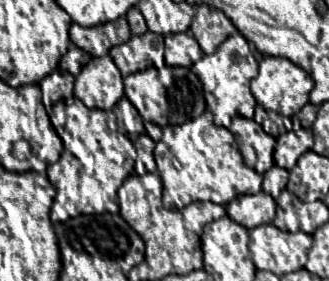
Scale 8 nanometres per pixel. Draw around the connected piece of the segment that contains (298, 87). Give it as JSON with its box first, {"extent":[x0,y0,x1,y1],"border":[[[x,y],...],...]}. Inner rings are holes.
{"extent":[251,56,313,118],"border":[[[265,56],[259,62],[259,76],[251,80],[251,92],[255,100],[263,104],[263,108],[279,112],[281,116],[287,116],[287,118],[297,114],[309,102],[311,88],[313,88],[313,80],[303,68],[295,66],[287,58],[273,58],[273,56]]]}

